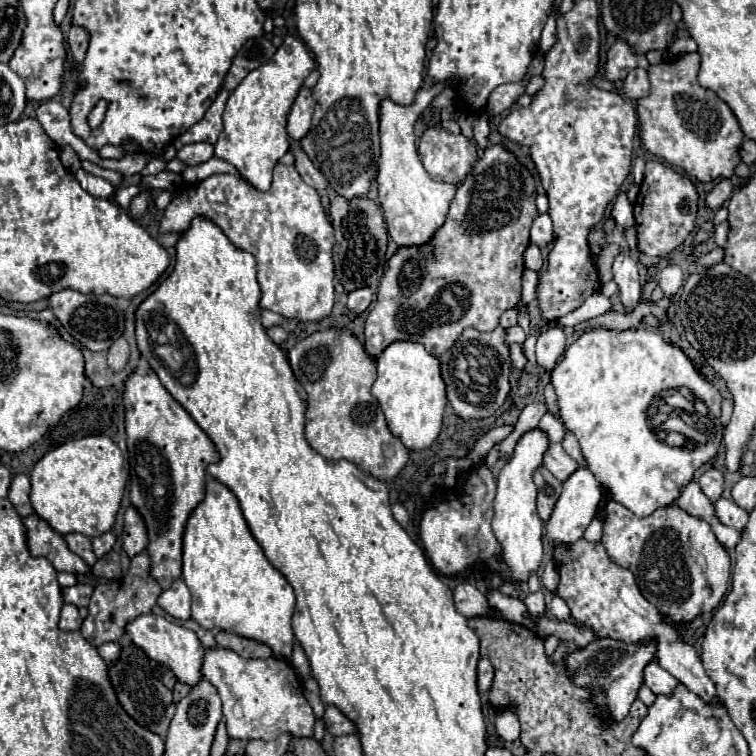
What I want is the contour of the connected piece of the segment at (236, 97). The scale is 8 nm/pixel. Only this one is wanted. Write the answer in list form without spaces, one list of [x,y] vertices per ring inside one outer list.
[[[288,35],[278,47],[274,57],[250,71],[246,79],[230,93],[222,121],[224,129],[218,137],[214,155],[232,163],[238,173],[258,191],[268,191],[272,181],[272,169],[278,159],[288,151],[290,139],[286,133],[286,117],[298,95],[308,73],[314,69],[314,59],[310,57],[302,39]]]

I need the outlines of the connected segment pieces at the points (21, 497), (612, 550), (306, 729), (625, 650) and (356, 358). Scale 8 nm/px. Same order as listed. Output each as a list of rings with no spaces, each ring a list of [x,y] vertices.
[[[28,475],[12,477],[12,485],[8,489],[8,499],[10,499],[10,503],[14,505],[14,509],[18,511],[20,517],[28,517],[28,515],[34,513],[30,501],[28,501],[28,495],[30,495],[30,479],[28,479]]]
[[[610,501],[606,505],[602,545],[606,547],[606,551],[614,563],[618,563],[634,573],[642,595],[662,615],[668,615],[674,621],[690,623],[700,613],[712,613],[724,601],[724,595],[728,591],[728,579],[730,579],[730,557],[728,557],[726,549],[716,541],[708,521],[704,521],[700,517],[692,517],[676,505],[660,507],[648,517],[636,517],[624,505]]]
[[[206,649],[204,657],[204,667],[202,667],[204,677],[218,689],[218,695],[224,705],[224,719],[226,719],[226,729],[232,739],[262,739],[262,741],[274,741],[282,733],[290,733],[292,737],[312,737],[314,735],[314,723],[316,717],[312,713],[312,707],[308,705],[302,689],[302,683],[298,681],[292,665],[284,659],[268,657],[268,659],[244,659],[236,655],[234,651],[228,649]]]
[[[598,639],[584,649],[566,653],[564,661],[568,665],[574,683],[580,687],[588,687],[598,705],[606,705],[616,721],[622,721],[628,715],[632,701],[638,697],[638,689],[642,687],[642,671],[646,663],[656,661],[658,641],[650,639],[646,643],[624,643],[616,639]]]
[[[318,331],[296,343],[288,353],[290,367],[308,393],[306,441],[326,459],[348,459],[378,479],[394,479],[408,461],[406,447],[388,431],[386,419],[370,387],[376,379],[376,365],[348,331]]]

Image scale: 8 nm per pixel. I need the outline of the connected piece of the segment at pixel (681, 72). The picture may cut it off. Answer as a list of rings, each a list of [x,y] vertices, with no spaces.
[[[688,53],[674,61],[664,61],[648,69],[650,75],[650,93],[636,101],[636,113],[640,121],[640,139],[642,145],[656,157],[664,159],[670,165],[684,169],[690,177],[708,183],[716,179],[728,179],[734,175],[734,167],[740,163],[740,145],[744,133],[730,111],[730,107],[714,93],[698,85],[696,75],[700,69],[700,55]]]

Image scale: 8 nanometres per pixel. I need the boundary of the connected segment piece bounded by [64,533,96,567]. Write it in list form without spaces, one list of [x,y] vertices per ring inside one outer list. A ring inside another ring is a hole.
[[[68,533],[68,535],[64,535],[64,541],[66,541],[66,545],[68,545],[68,549],[72,553],[76,553],[78,557],[84,559],[86,565],[92,567],[96,563],[96,555],[92,553],[92,543],[90,543],[90,539],[86,535],[82,535],[82,533]]]

